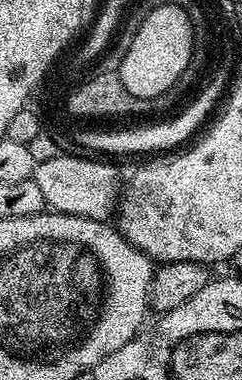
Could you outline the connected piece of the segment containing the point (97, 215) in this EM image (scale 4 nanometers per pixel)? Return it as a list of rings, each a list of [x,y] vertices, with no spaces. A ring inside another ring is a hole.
[[[59,152],[51,160],[37,163],[34,181],[42,189],[46,205],[54,212],[83,216],[84,219],[108,221],[116,213],[121,195],[121,179],[110,161]],[[94,158],[95,160],[91,159]]]

